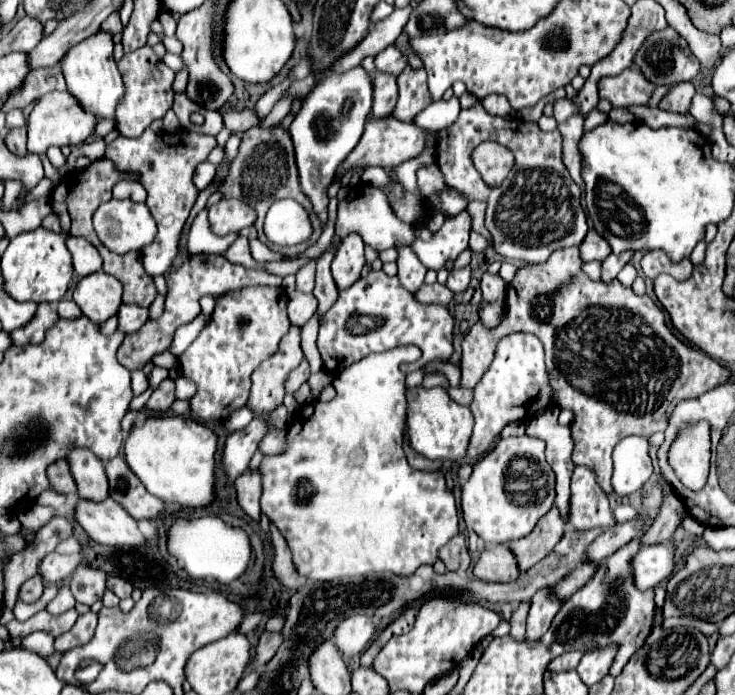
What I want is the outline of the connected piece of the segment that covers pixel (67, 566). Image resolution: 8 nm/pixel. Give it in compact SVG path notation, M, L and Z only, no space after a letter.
M57 551L49 553L41 563L39 563L39 575L43 577L43 581L47 583L59 583L67 577L71 577L71 573L75 571L75 567L83 561L81 553L75 555L59 555Z

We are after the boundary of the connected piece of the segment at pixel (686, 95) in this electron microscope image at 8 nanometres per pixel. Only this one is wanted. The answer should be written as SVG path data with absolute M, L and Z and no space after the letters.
M679 83L679 85L675 85L675 87L661 99L659 107L665 109L665 111L687 113L693 95L695 95L695 87L693 87L693 83Z

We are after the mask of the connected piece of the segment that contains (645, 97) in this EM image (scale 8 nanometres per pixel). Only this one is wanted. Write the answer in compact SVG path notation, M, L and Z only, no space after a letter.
M631 67L621 75L603 77L599 81L599 97L607 99L615 109L629 105L647 105L653 89L653 83L649 83L641 71Z

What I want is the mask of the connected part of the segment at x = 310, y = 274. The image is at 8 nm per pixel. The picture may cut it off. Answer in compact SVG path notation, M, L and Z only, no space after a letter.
M313 259L307 261L307 263L295 273L295 277L297 277L295 289L303 291L303 293L313 291L313 287L315 287L315 261L313 261Z

